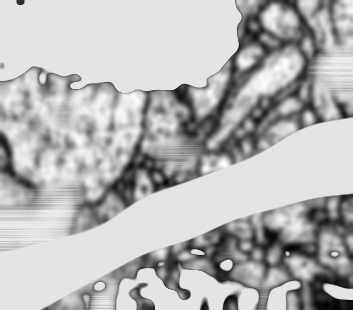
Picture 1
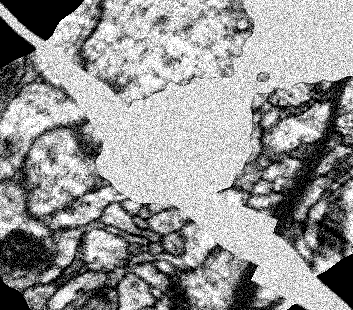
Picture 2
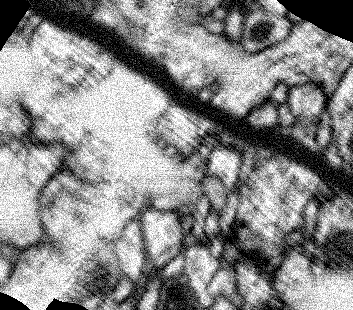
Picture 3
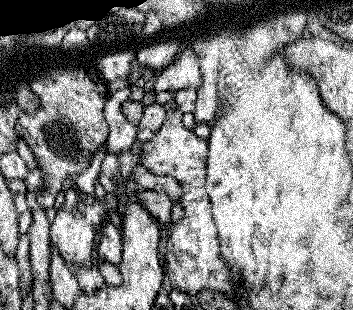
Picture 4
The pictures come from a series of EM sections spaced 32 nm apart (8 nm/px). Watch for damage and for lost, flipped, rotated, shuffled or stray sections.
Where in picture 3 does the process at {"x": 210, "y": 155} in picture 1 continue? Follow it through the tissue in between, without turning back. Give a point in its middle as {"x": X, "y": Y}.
{"x": 226, "y": 162}

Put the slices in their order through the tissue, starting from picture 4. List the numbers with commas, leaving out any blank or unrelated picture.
4, 2, 3, 1

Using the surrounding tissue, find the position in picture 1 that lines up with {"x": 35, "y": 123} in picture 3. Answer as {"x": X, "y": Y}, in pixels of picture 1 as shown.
{"x": 39, "y": 185}

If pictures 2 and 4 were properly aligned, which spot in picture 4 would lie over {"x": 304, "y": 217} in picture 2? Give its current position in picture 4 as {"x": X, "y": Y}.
{"x": 30, "y": 208}

